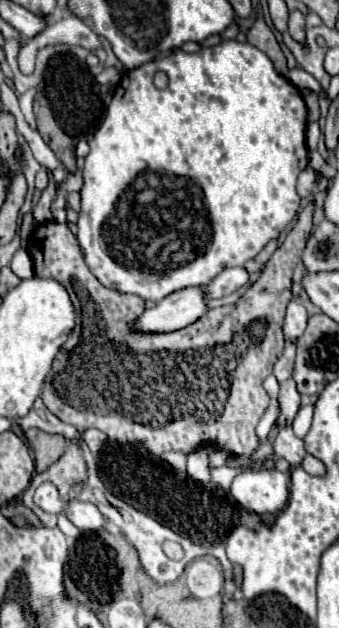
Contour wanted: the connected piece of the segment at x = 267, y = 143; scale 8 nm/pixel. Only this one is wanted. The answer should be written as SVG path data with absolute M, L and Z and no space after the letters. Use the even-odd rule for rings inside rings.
M222 41L214 47L200 49L198 53L176 51L158 61L144 63L136 69L130 69L118 83L114 97L108 105L106 117L100 129L94 133L90 143L90 153L82 169L82 189L80 189L80 213L78 213L78 233L80 251L92 275L108 289L120 293L132 293L146 301L162 301L166 295L180 291L184 287L208 285L218 273L228 267L244 265L248 259L254 259L268 241L276 239L286 225L296 217L300 207L300 195L296 193L296 177L308 165L306 149L306 103L300 91L288 83L282 75L276 73L272 61L254 45L240 41ZM164 71L168 75L166 89L154 85L154 75Z

